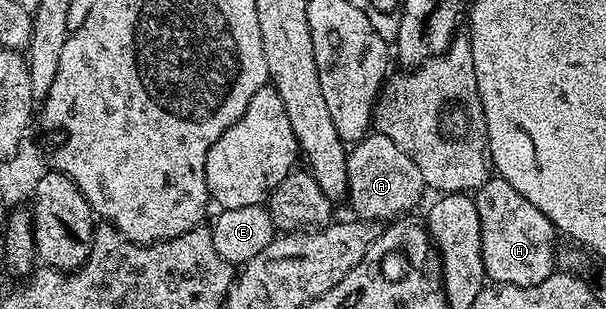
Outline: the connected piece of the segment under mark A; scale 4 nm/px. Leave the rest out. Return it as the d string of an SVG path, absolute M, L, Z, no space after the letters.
M369 132L363 139L352 143L347 153L347 203L354 210L358 219L366 222L384 223L386 220L397 220L405 214L421 198L421 193L426 193L427 187L424 182L423 173L402 148L388 139L387 136L376 132Z

